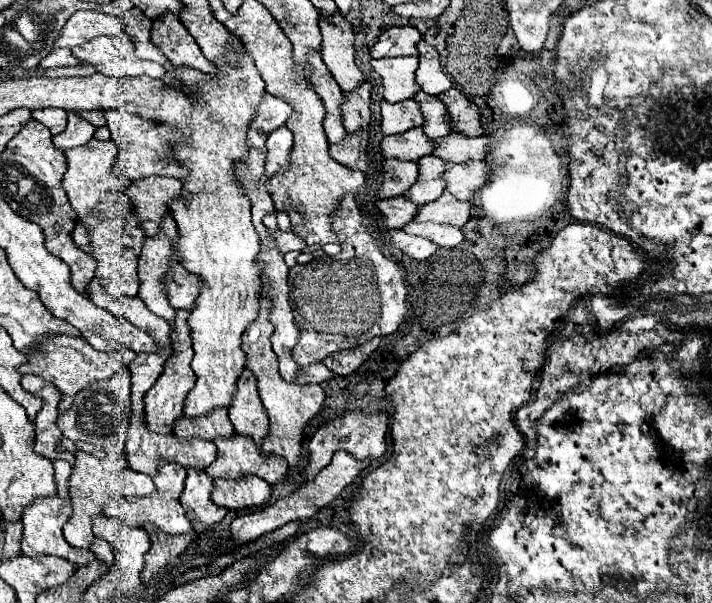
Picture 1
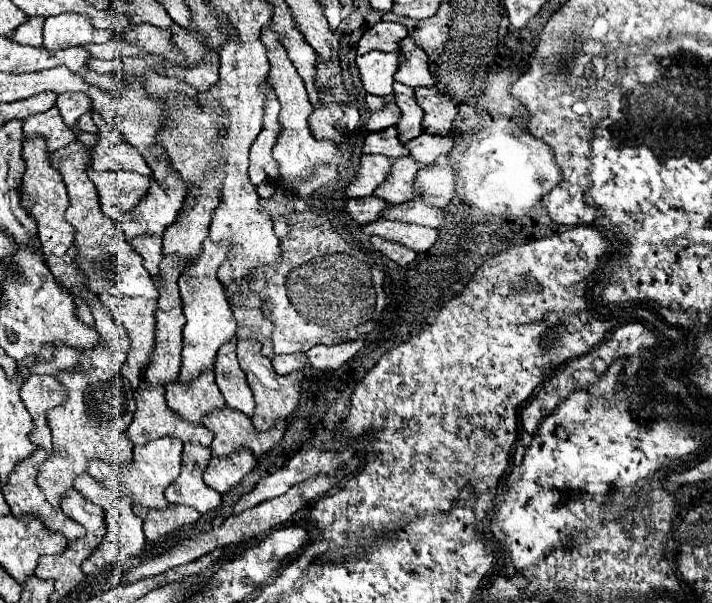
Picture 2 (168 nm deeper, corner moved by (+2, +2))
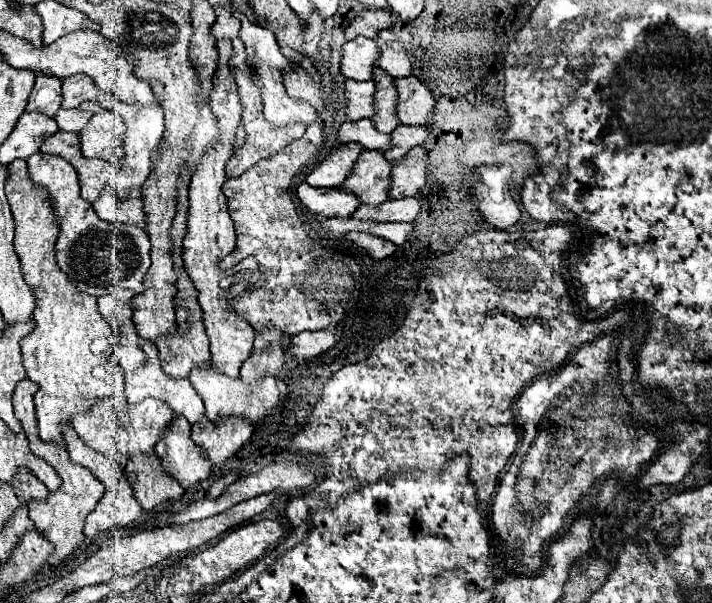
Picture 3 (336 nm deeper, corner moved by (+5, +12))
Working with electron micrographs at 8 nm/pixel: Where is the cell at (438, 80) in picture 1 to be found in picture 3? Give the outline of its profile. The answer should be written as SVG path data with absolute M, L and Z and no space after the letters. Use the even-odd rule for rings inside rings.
M392 30L378 32L376 44L380 48L380 56L374 62L374 66L386 70L392 78L412 74L412 66L410 66L410 60L406 56L406 50L404 50L402 42L396 38L396 34Z

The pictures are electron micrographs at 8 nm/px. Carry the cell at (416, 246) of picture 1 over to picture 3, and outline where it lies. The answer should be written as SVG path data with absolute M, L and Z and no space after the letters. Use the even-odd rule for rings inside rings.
M348 232L346 238L350 242L354 242L356 246L360 246L362 250L366 250L370 254L370 258L374 260L382 260L390 254L394 254L396 250L396 244L388 242L388 240L382 240L378 236L372 236L372 234L362 234L362 232Z

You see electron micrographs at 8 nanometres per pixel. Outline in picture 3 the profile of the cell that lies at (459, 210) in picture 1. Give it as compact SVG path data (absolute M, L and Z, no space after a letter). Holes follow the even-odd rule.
M402 198L402 200L382 202L378 206L360 204L352 216L376 222L412 222L418 216L418 212L420 212L420 202L416 198Z

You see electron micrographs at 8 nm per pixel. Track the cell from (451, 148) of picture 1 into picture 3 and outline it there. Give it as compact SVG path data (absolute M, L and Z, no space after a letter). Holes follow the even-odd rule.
M400 124L398 128L394 128L394 132L390 132L390 148L382 154L390 162L400 160L412 146L422 144L426 138L428 138L426 126L422 126L422 124L404 126L404 124Z

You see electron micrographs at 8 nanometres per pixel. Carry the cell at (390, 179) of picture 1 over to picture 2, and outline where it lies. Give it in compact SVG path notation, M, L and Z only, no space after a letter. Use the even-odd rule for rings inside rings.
M367 154L361 158L361 170L359 176L349 184L347 194L351 198L365 198L371 196L389 176L393 166L393 158Z

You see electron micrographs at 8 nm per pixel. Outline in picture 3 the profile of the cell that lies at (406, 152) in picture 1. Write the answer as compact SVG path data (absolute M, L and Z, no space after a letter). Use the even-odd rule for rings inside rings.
M370 118L344 122L338 128L338 142L354 142L362 144L364 150L380 150L380 152L384 152L384 148L390 148L390 136L380 134Z

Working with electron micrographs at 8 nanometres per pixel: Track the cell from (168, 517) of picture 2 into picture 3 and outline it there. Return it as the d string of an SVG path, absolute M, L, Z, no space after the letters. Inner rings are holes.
M156 454L130 456L126 470L134 496L144 510L152 510L170 498L178 500L184 494L184 488L170 474L166 474L162 460L158 460Z

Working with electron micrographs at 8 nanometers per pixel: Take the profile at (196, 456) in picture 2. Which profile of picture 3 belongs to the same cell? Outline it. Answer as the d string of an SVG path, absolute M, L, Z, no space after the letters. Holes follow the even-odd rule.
M176 416L168 424L168 434L156 442L156 454L162 458L166 472L178 480L186 490L208 484L212 464L204 456L204 450L190 438L190 422L184 416Z

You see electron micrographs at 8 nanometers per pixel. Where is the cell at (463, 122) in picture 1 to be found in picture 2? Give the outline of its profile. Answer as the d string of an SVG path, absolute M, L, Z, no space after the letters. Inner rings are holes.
M417 88L417 102L425 110L425 132L447 136L457 116L455 102L439 88Z

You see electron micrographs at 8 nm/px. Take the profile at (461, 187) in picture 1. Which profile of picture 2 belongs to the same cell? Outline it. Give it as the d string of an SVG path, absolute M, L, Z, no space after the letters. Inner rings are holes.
M449 156L437 158L433 166L421 168L421 174L417 174L417 186L423 190L425 202L439 208L449 206L455 192L455 174L457 170Z

